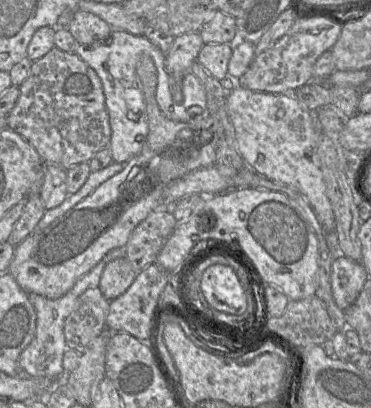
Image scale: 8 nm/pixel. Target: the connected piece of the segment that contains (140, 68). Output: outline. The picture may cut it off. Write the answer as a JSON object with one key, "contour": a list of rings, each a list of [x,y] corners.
{"contour":[[[112,30],[103,43],[78,43],[75,53],[94,69],[101,80],[111,126],[109,148],[114,162],[125,164],[137,156],[144,147],[149,132],[146,106],[142,96],[144,89],[149,95],[149,102],[152,103],[152,99],[156,99],[162,113],[171,120],[190,122],[207,111],[205,89],[192,72],[188,72],[182,81],[182,103],[178,104],[173,100],[169,75],[165,68],[165,54],[144,35]]]}

